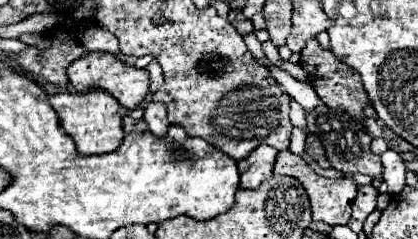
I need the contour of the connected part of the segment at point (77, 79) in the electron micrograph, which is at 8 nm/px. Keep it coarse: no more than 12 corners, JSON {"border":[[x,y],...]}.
{"border":[[87,53],[69,65],[77,91],[101,87],[125,109],[149,93],[149,71],[111,53]]}

